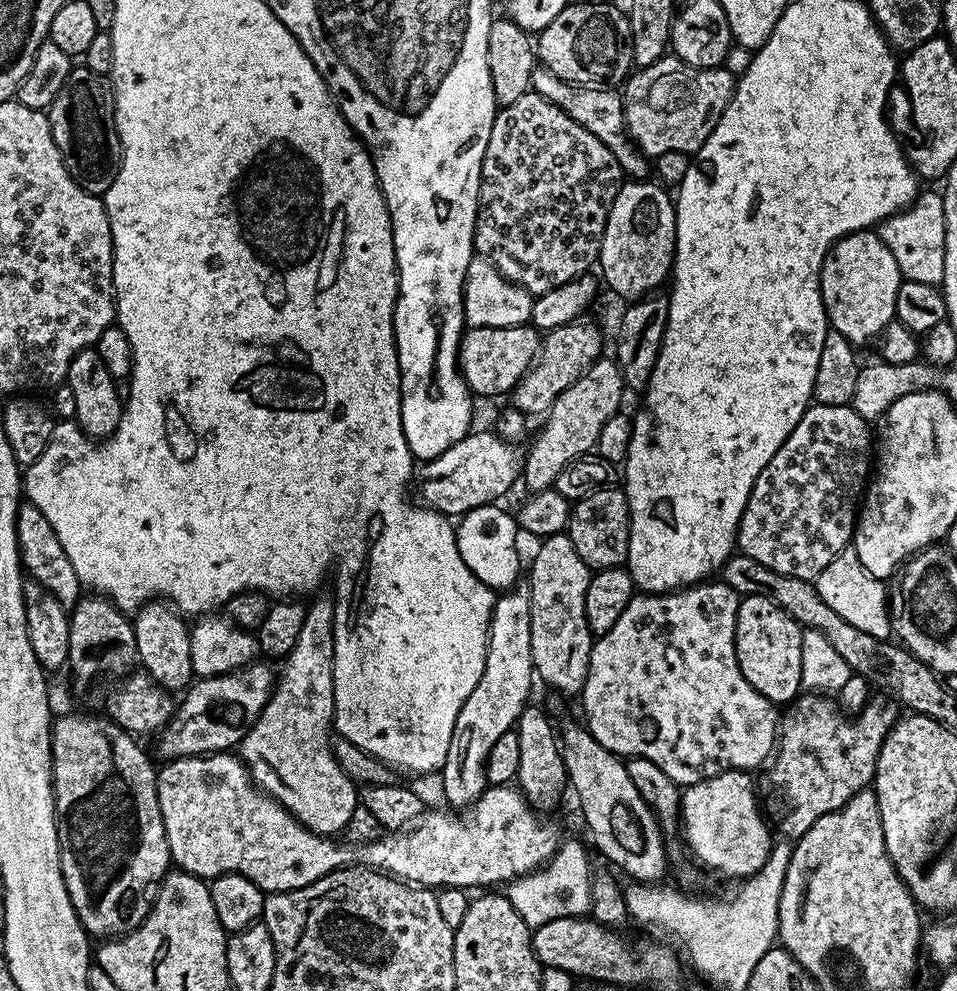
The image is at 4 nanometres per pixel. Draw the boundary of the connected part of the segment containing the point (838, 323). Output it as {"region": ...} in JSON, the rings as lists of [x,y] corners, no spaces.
{"region":[[[865,230],[843,236],[828,251],[820,271],[820,293],[830,328],[844,335],[853,346],[875,341],[890,321],[896,319],[898,286],[901,282],[898,262],[886,250],[875,231]]]}

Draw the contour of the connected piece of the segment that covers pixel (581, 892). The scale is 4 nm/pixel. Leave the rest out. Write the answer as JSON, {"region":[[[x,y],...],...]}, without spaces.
{"region":[[[565,839],[543,868],[528,872],[525,876],[517,876],[507,885],[506,895],[514,910],[518,910],[518,914],[522,914],[524,921],[533,929],[546,922],[554,922],[554,918],[584,916],[592,906],[589,855],[589,849],[584,849],[578,841]]]}

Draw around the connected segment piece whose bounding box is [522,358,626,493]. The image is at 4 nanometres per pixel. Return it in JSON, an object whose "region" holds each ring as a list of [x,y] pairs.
{"region":[[[601,358],[595,360],[570,387],[562,390],[562,394],[558,394],[558,398],[543,417],[544,429],[537,434],[536,441],[529,446],[528,452],[526,448],[526,455],[522,460],[522,484],[528,487],[529,493],[541,492],[553,487],[558,474],[562,474],[562,466],[566,466],[572,460],[577,460],[579,456],[589,455],[595,449],[592,447],[599,442],[600,435],[604,432],[604,424],[610,423],[612,415],[619,410],[620,403],[624,400],[624,392],[626,393],[626,385],[620,373],[620,365],[615,359]]]}

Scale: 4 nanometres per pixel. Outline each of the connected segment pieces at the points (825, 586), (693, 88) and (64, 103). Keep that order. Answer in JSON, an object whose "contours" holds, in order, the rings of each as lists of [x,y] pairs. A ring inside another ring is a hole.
{"contours":[[[[852,546],[843,548],[838,558],[834,558],[834,562],[822,570],[814,583],[822,602],[826,602],[834,614],[850,622],[850,626],[858,626],[858,630],[866,630],[866,634],[874,634],[874,638],[879,640],[889,639],[893,635],[889,589],[884,589],[886,584],[883,579],[874,577],[862,566]]],[[[673,54],[633,71],[622,88],[624,121],[632,143],[649,158],[671,151],[694,154],[718,126],[736,82],[729,68],[695,68]]],[[[83,66],[73,67],[66,86],[58,90],[58,98],[54,98],[46,115],[54,146],[58,146],[58,154],[62,154],[70,178],[74,178],[82,190],[103,197],[118,174],[122,155],[120,135],[116,133],[116,97],[111,79]]]]}

